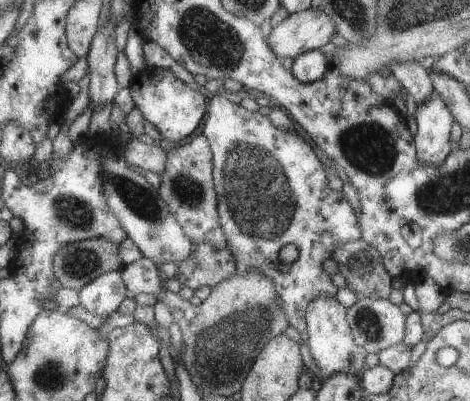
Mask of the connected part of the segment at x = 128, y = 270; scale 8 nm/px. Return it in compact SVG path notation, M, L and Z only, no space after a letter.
M144 256L141 260L125 264L121 273L125 286L134 295L146 292L154 294L157 298L162 297L165 290L163 282L159 279L159 271L155 262Z

